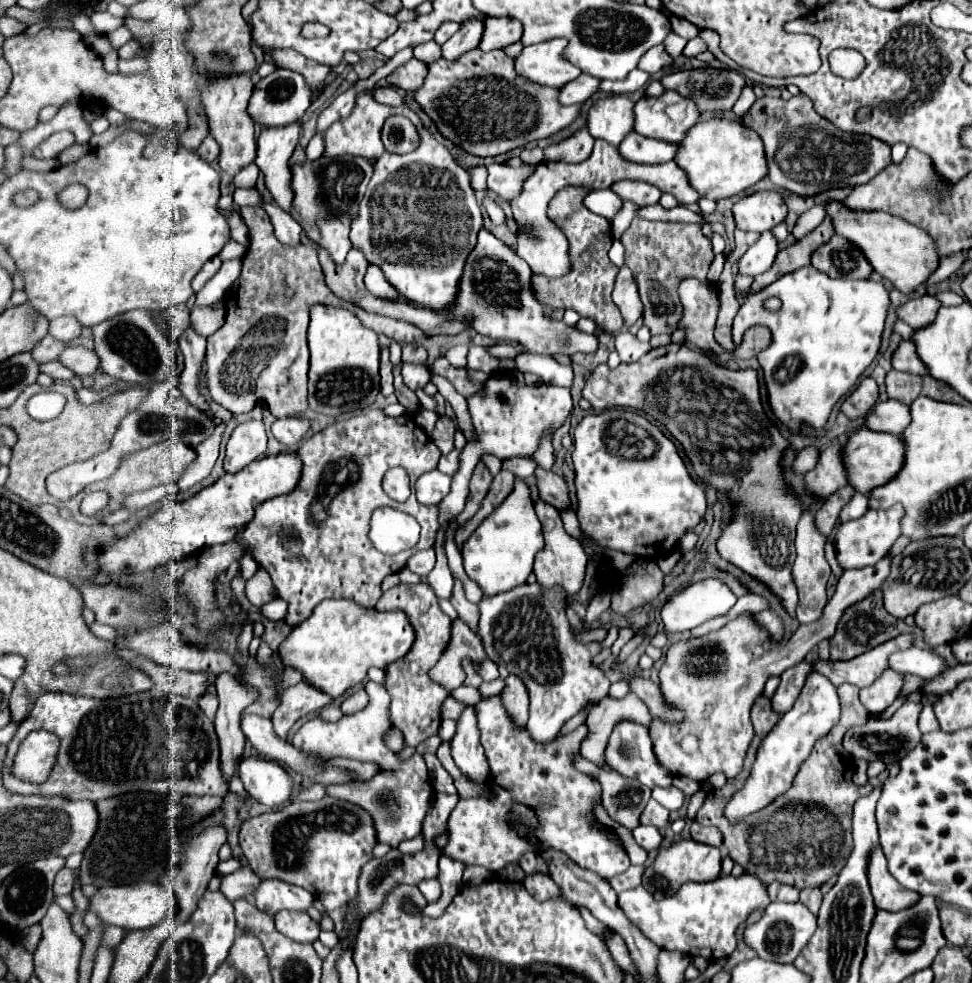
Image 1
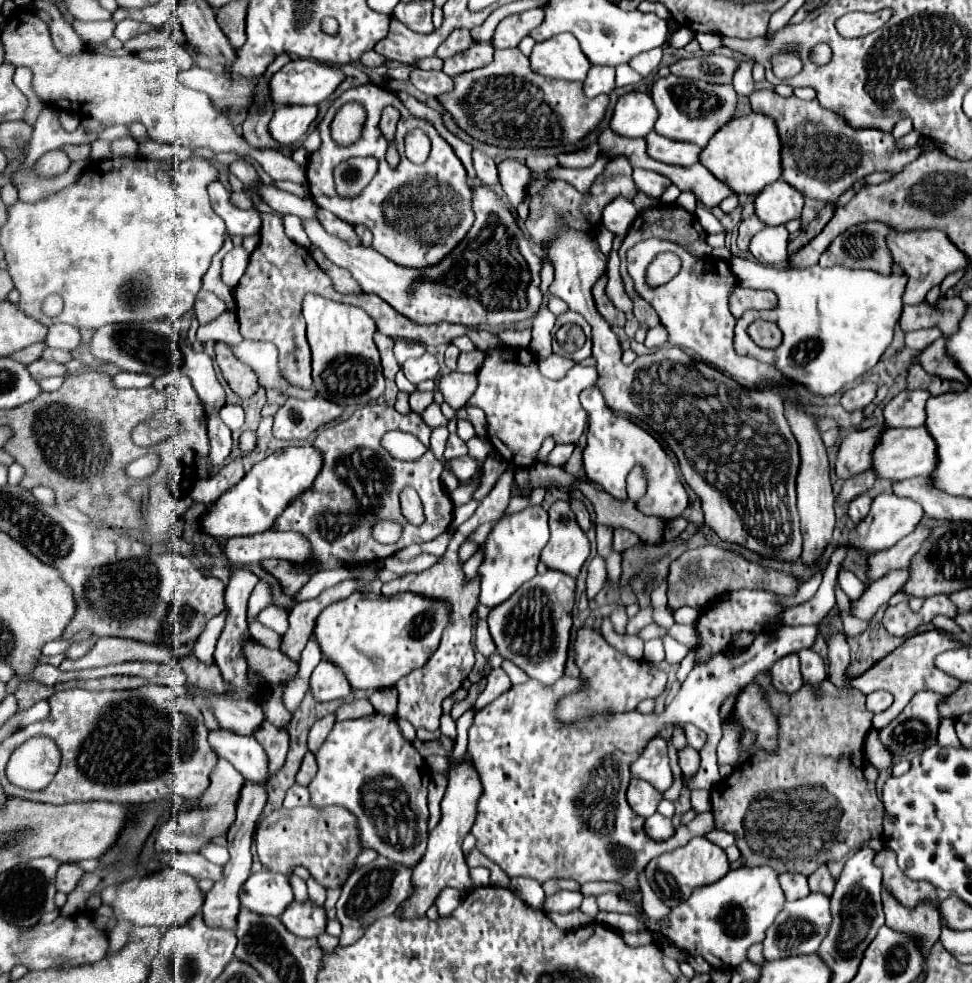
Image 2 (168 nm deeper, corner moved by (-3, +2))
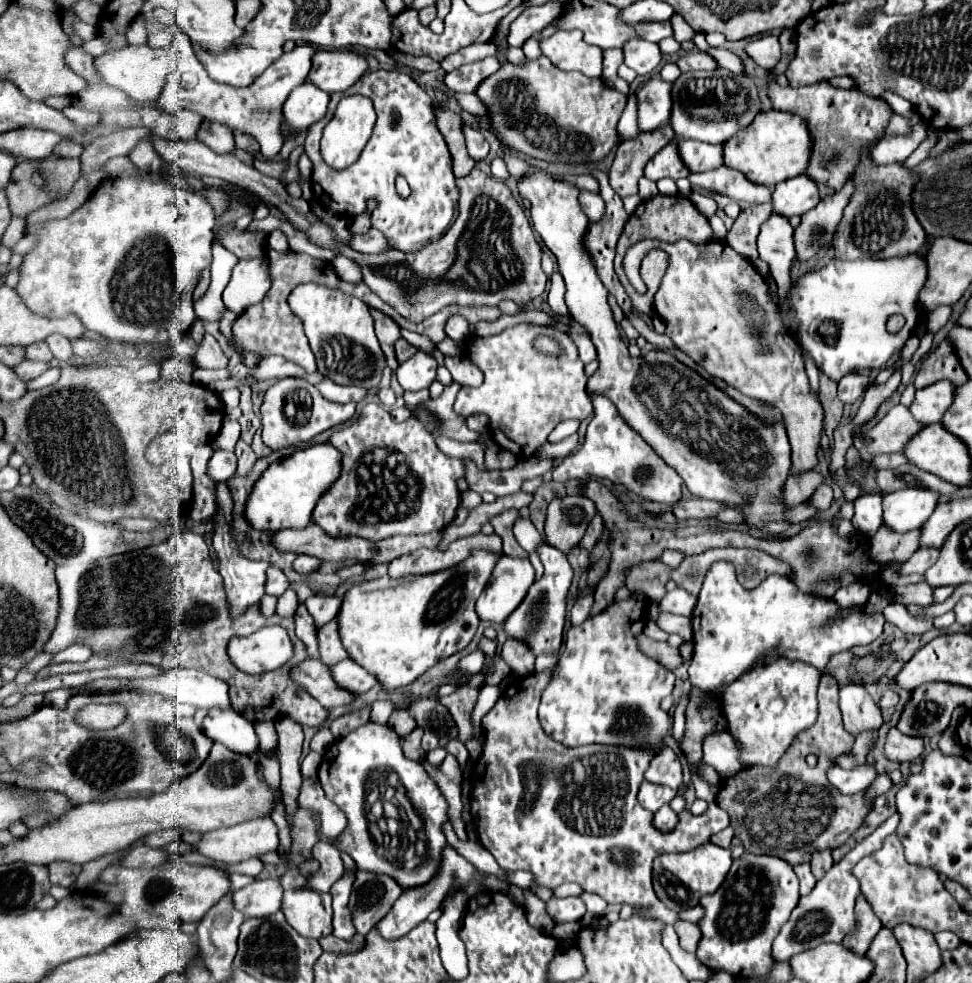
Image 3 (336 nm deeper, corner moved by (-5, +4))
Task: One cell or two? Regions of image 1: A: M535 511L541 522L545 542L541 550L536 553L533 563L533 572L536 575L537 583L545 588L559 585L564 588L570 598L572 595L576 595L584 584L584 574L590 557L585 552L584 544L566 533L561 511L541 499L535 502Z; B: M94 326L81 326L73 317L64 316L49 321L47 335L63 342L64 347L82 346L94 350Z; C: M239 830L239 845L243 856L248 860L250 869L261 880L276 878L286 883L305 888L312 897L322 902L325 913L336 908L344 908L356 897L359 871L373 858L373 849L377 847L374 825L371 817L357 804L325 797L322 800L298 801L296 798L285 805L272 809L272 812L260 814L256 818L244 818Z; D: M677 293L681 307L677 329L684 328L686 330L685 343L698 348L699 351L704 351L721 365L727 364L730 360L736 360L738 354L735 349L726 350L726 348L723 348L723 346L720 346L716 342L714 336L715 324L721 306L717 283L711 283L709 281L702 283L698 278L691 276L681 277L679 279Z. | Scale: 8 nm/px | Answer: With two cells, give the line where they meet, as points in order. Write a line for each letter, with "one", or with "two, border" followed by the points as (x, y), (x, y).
A: one
B: two, border (82, 326), (77, 336), (64, 344)
C: one
D: one

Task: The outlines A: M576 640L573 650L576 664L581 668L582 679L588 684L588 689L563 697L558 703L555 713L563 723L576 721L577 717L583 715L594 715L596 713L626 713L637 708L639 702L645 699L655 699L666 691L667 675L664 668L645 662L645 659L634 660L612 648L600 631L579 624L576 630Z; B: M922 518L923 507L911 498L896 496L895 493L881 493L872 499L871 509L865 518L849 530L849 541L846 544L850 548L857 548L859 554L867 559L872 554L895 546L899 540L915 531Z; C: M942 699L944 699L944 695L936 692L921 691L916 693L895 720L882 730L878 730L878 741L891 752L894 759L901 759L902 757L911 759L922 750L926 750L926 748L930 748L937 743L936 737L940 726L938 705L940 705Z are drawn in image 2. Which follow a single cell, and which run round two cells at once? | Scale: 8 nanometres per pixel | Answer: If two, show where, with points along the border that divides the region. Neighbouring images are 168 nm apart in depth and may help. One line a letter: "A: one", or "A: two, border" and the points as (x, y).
A: one
B: one
C: one

